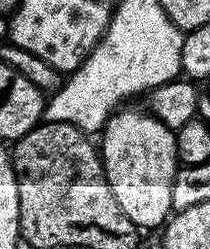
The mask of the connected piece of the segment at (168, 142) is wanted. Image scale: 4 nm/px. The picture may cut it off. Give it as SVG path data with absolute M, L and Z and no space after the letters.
M125 111L114 112L99 136L105 177L111 186L111 194L115 194L115 202L119 202L119 210L123 210L123 214L127 214L138 229L160 229L174 211L171 190L179 167L177 137L174 129L168 128L148 111Z

